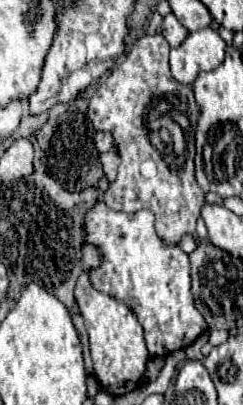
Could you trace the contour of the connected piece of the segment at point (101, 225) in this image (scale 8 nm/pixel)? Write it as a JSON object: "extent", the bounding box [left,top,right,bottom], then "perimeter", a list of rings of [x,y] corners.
{"extent":[85,202,207,356],"perimeter":[[[97,202],[85,216],[85,230],[87,240],[91,244],[97,244],[97,248],[103,252],[101,266],[97,270],[91,270],[93,286],[105,294],[111,294],[117,300],[125,300],[127,306],[133,306],[133,312],[145,330],[145,342],[151,356],[167,356],[175,350],[187,348],[207,328],[203,316],[193,306],[189,258],[179,246],[167,246],[165,242],[159,240],[159,236],[155,234],[151,210],[125,214],[107,208],[103,202]]]}

